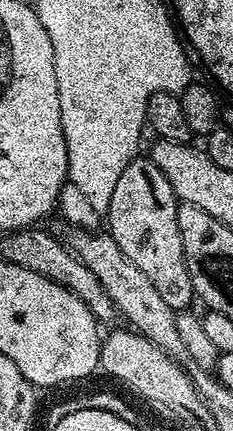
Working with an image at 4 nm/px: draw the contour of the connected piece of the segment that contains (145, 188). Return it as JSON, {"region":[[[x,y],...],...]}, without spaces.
{"region":[[[137,156],[130,164],[126,164],[126,168],[122,168],[122,176],[118,176],[114,196],[110,196],[106,211],[106,230],[116,241],[118,248],[126,252],[130,264],[136,265],[149,278],[150,284],[154,284],[156,291],[162,295],[162,300],[166,300],[172,310],[179,312],[193,305],[194,291],[190,272],[186,268],[182,232],[178,232],[178,199],[174,188],[170,188],[170,180],[162,176],[162,168],[154,165],[151,157]]]}

